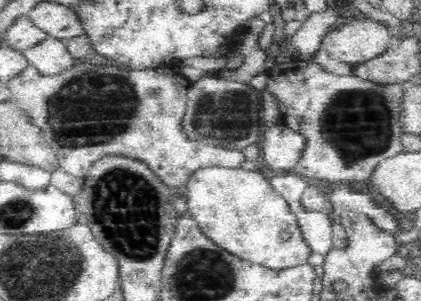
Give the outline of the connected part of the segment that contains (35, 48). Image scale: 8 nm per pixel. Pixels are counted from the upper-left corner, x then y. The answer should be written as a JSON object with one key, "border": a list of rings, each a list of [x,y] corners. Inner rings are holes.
{"border":[[[48,35],[35,45],[25,48],[22,53],[30,65],[35,66],[40,74],[55,75],[71,67],[76,60],[68,53],[69,39],[59,39]]]}

